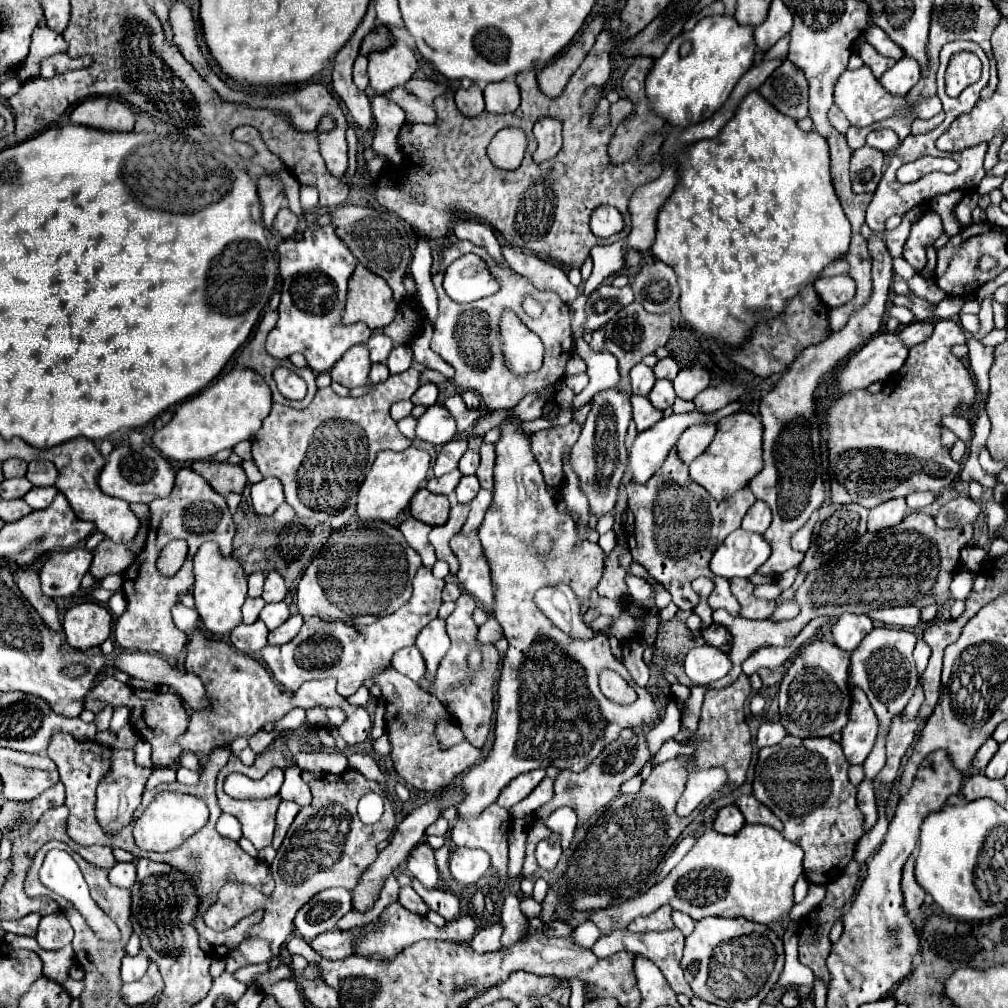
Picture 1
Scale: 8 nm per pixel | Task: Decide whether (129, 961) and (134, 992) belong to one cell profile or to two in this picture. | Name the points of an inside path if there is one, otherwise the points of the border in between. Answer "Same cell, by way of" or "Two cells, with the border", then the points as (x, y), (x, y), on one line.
Two cells, with the border (123, 984), (135, 982), (136, 980), (142, 978), (142, 976), (144, 976), (144, 974), (146, 974), (146, 972), (148, 971), (151, 961)

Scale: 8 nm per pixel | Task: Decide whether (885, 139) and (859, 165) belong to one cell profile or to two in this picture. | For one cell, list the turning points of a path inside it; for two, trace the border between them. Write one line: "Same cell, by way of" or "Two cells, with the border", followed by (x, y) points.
Two cells, with the border (867, 143), (870, 146), (872, 146), (872, 148), (877, 148), (878, 150), (881, 150), (883, 153), (887, 154)

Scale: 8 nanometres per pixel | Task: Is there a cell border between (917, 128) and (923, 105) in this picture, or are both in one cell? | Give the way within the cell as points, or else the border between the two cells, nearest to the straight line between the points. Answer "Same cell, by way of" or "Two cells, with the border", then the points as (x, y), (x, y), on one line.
Two cells, with the border (917, 119), (929, 120), (930, 118), (936, 117), (941, 111), (943, 111)

